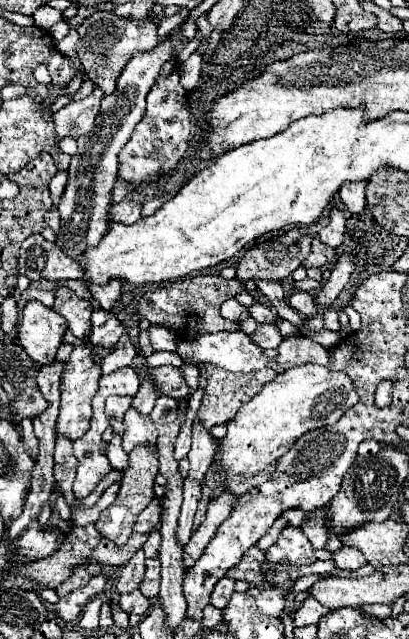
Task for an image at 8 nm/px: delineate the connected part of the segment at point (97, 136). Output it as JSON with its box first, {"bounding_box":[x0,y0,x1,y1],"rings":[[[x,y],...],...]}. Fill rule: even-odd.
{"bounding_box":[57,37,177,259],"rings":[[[167,37],[155,49],[135,53],[119,75],[115,89],[117,93],[103,97],[101,111],[97,115],[97,129],[77,139],[79,151],[69,165],[65,193],[61,197],[61,203],[57,205],[61,213],[61,231],[57,233],[57,247],[65,255],[77,259],[87,247],[97,245],[97,241],[101,241],[101,237],[107,233],[111,191],[117,181],[117,155],[131,139],[135,125],[141,121],[145,113],[145,97],[153,81],[157,79],[163,63],[175,55],[175,47],[177,43],[173,43],[173,37]]]}

